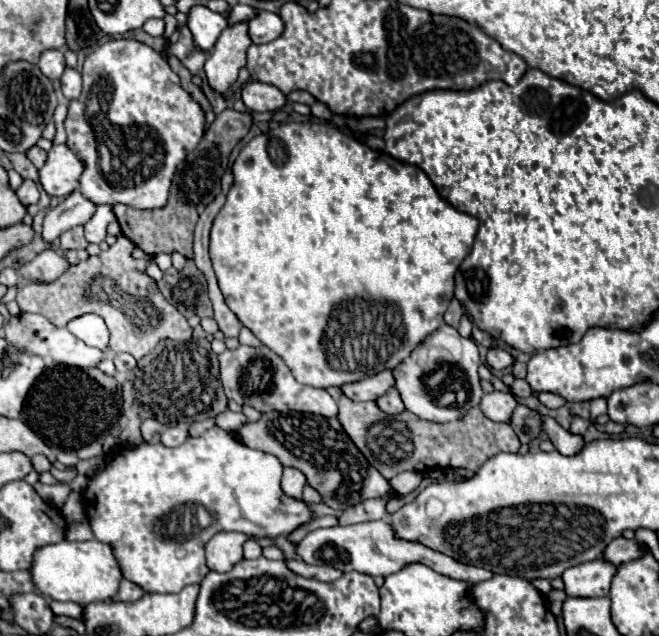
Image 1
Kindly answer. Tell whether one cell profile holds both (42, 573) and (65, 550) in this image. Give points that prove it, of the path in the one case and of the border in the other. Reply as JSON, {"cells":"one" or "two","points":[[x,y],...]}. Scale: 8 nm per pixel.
{"cells":"one","points":[[52,561]]}

